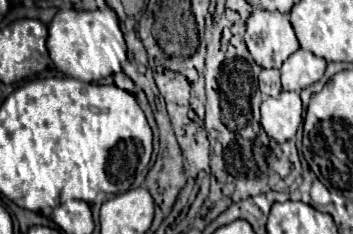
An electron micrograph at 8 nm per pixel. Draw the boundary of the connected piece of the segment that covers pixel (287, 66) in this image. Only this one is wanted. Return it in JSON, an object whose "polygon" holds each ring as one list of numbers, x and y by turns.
{"polygon":[[300,48,282,64,280,70,282,70,282,88,300,92,324,76,326,60,320,60,318,56,312,56,312,52]]}

